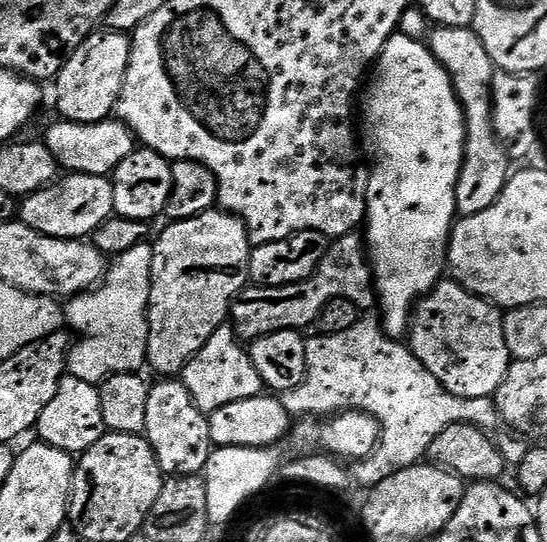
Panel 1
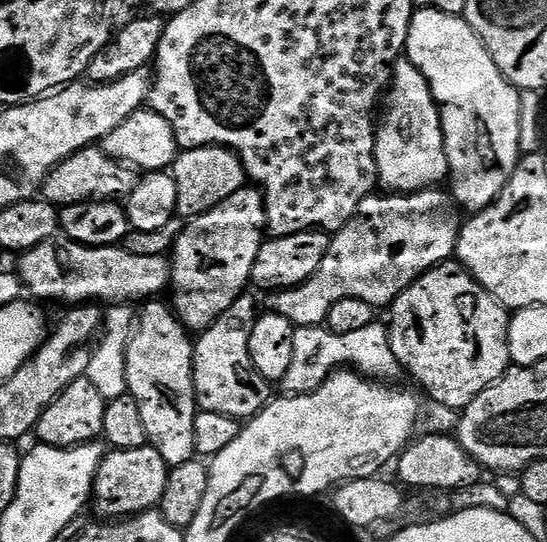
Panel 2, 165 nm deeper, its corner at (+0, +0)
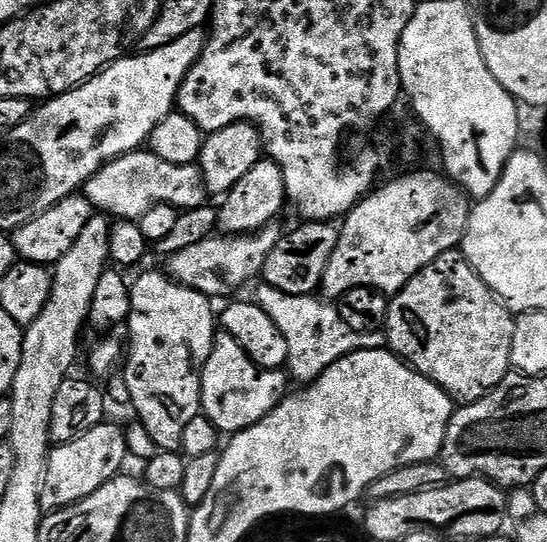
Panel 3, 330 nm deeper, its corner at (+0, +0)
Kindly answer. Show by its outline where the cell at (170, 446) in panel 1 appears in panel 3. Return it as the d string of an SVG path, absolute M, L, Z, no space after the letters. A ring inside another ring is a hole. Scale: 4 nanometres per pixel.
M164 270L144 272L130 287L132 309L126 321L128 344L126 340L122 379L130 390L135 419L146 426L157 449L174 452L187 424L202 412L197 365L210 358L212 341L218 335L218 316L212 313L213 301L200 288L188 288Z

